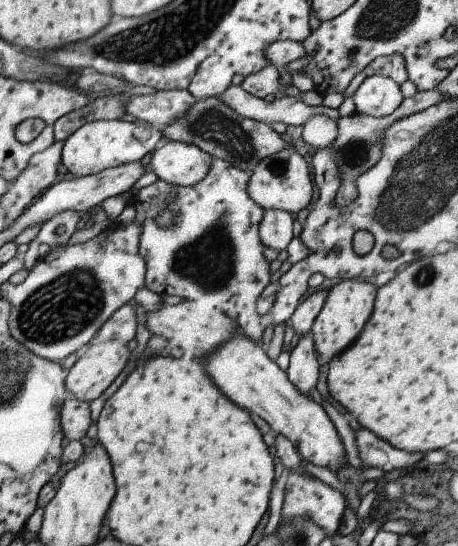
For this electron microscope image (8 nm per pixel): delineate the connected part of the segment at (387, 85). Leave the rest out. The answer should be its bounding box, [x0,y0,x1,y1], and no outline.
[352,75,403,117]

